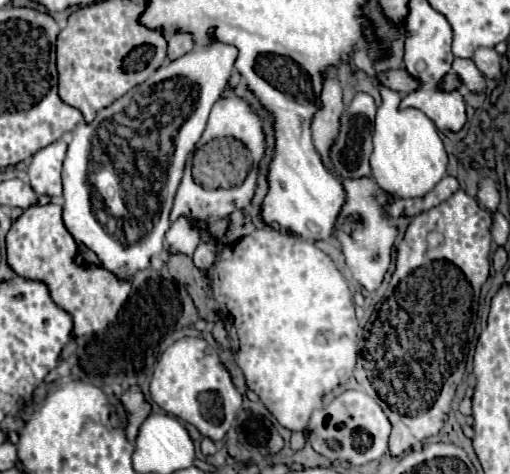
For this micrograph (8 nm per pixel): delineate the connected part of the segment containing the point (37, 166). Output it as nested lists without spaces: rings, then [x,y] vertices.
[[[59,139],[43,149],[39,149],[33,155],[33,161],[29,163],[27,175],[31,181],[31,187],[39,195],[49,195],[49,197],[61,197],[63,195],[63,181],[61,181],[61,171],[63,171],[63,159],[67,151],[67,141]]]

